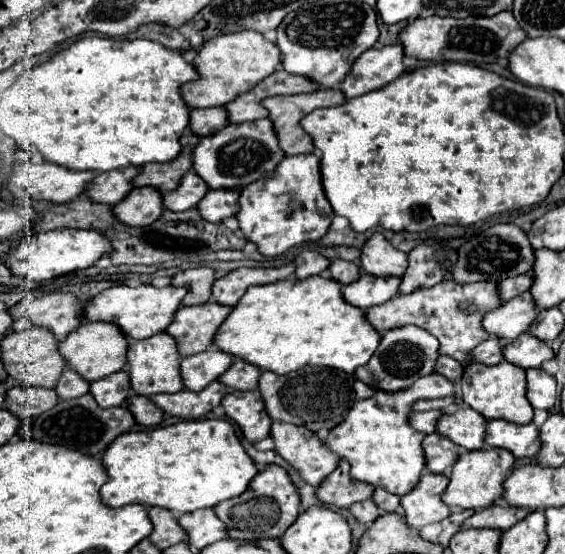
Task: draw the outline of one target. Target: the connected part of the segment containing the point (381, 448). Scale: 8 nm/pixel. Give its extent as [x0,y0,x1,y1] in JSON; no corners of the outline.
[325,371,455,497]

